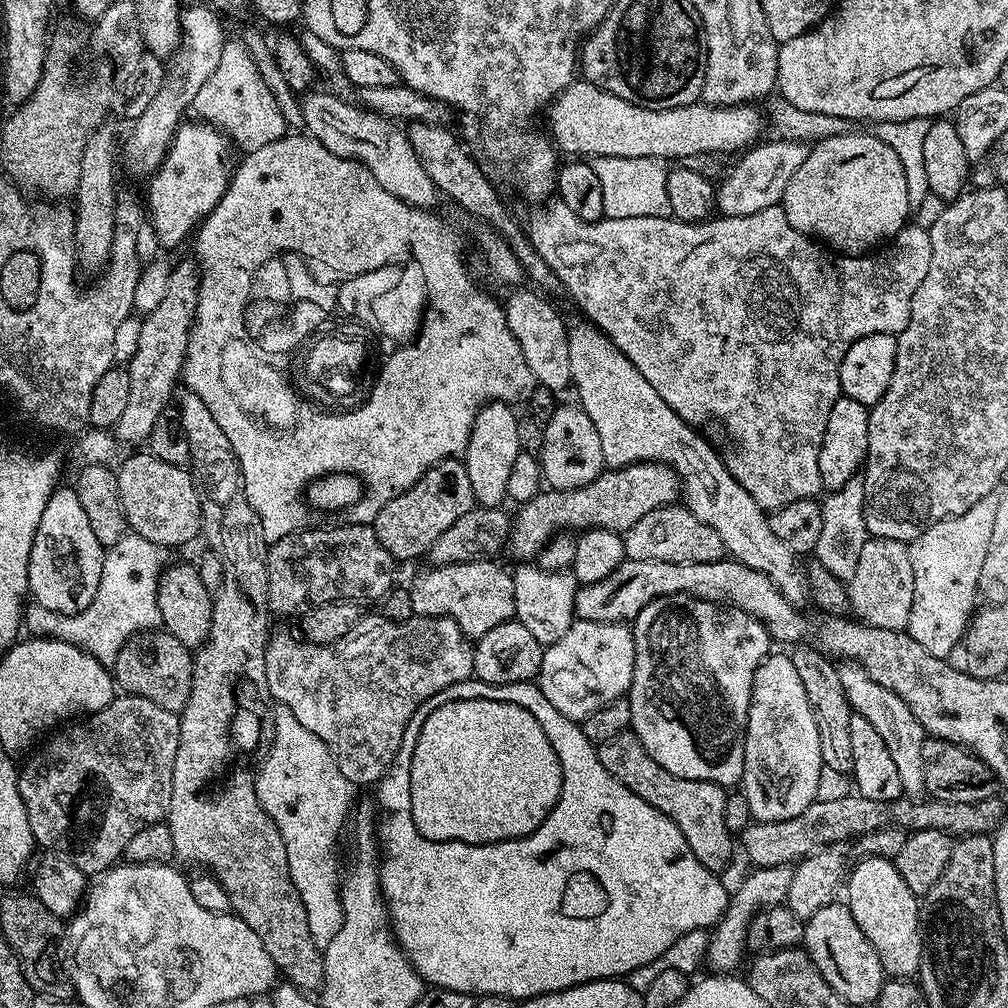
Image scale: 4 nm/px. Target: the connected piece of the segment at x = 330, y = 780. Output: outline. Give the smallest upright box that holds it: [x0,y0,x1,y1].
[256,707,357,950]

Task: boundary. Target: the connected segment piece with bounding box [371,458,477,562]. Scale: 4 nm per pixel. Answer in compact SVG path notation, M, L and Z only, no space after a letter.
M449 458L426 470L426 474L414 482L410 491L386 502L371 525L378 534L378 542L382 542L382 546L386 546L388 553L398 562L404 562L415 556L423 557L434 546L434 542L438 542L438 538L446 534L454 522L458 522L458 518L475 507L477 502L465 461Z

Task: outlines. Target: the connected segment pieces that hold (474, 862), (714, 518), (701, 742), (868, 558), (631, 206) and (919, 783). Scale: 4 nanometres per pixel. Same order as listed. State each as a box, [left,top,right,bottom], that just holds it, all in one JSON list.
[[374,678,730,1002],[568,318,810,606],[626,596,770,786],[847,537,914,631],[591,156,670,218],[836,662,926,798]]

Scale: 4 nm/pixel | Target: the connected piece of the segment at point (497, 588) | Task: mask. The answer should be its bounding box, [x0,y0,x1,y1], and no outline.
[408,558,515,638]

